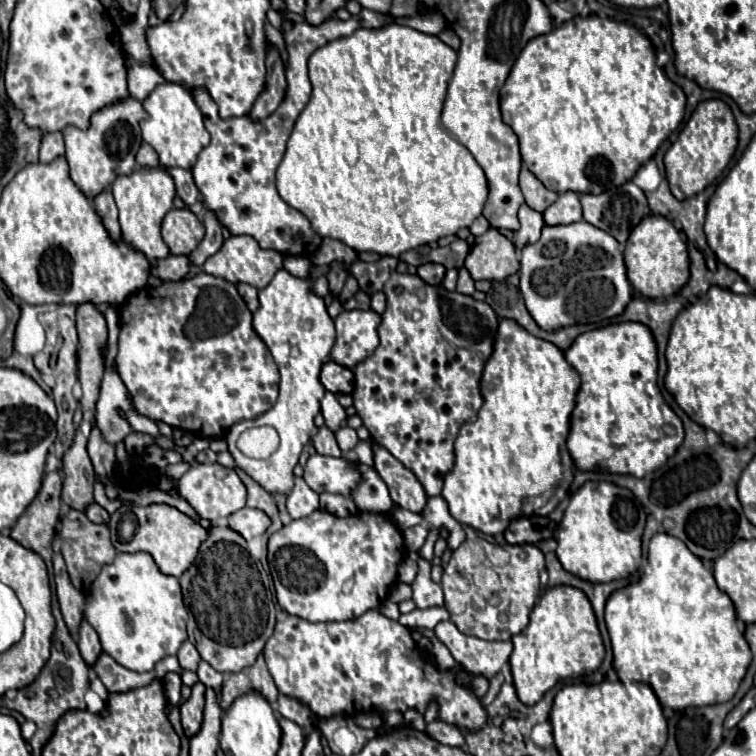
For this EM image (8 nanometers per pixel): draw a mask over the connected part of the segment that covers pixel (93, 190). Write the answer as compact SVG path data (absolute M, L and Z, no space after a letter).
M127 95L121 101L105 105L105 109L93 113L89 129L77 129L75 125L67 125L63 129L65 157L69 163L71 179L87 197L109 189L117 175L127 175L135 169L135 153L143 143L139 131L141 117L145 117L141 101Z

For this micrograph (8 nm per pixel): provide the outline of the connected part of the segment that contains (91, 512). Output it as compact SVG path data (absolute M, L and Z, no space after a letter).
M97 503L89 505L89 507L87 507L87 511L85 511L85 515L87 515L87 517L89 517L89 521L93 521L93 523L99 523L99 525L109 523L109 513L107 513L101 505L97 505Z

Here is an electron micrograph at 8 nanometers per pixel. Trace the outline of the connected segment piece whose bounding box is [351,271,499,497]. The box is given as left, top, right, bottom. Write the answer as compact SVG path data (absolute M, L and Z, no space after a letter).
M391 271L385 283L387 309L381 315L379 337L381 343L371 357L359 363L355 373L355 389L351 393L357 415L369 429L371 439L385 447L393 457L397 457L407 469L411 469L423 483L425 493L435 497L443 489L445 475L453 469L455 453L453 443L459 427L473 421L483 399L479 393L479 379L483 365L493 351L493 339L497 333L497 315L483 303L469 295L447 293L443 287L433 287L421 281L417 275Z

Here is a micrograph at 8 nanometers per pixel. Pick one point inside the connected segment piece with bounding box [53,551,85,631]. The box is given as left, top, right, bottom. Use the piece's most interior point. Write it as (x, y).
(71, 600)

